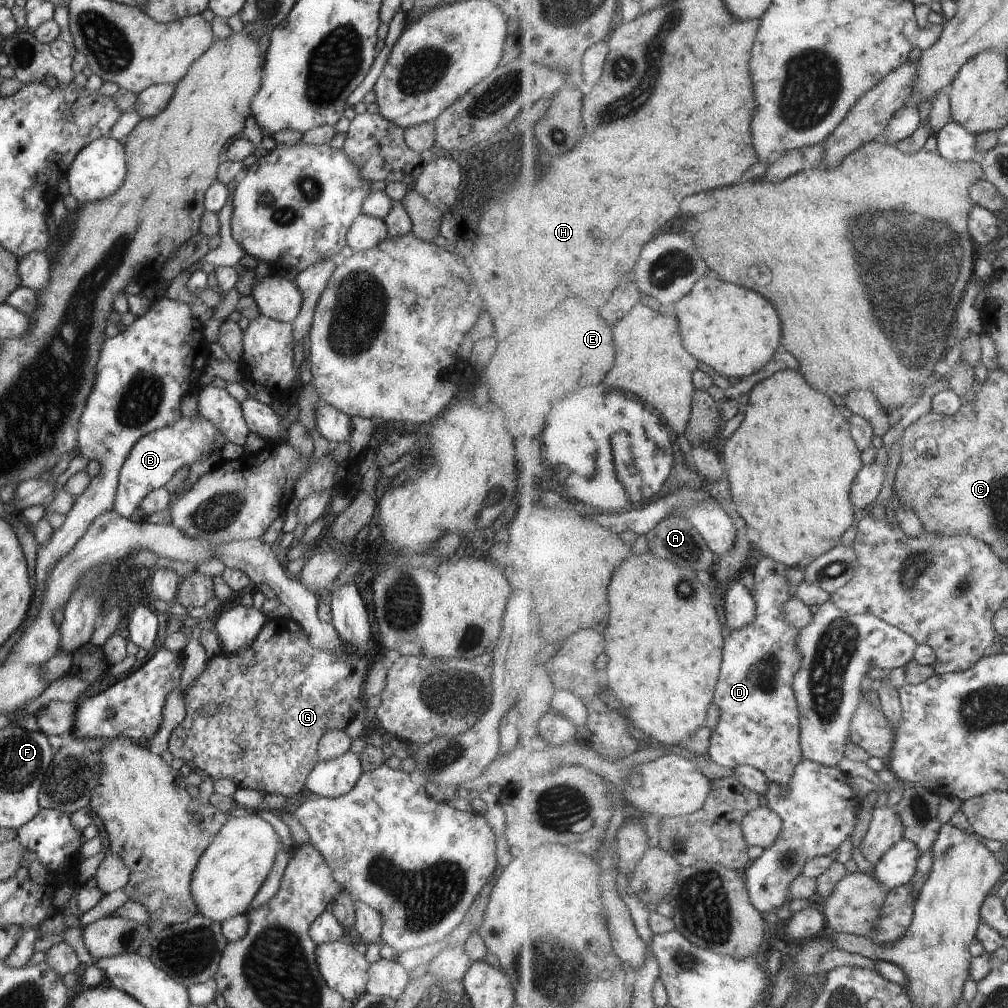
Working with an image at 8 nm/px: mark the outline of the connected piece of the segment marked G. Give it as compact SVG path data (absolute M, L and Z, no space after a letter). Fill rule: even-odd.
M267 618L243 652L219 652L208 659L201 674L184 692L186 715L170 732L166 749L212 780L228 778L236 788L255 789L264 795L281 794L285 798L295 796L318 760L318 740L327 731L343 729L359 710L364 676L372 661L369 654L359 657L351 646L343 644L341 653L313 648L293 619ZM203 704L217 704L217 708L209 716L201 716L197 710Z

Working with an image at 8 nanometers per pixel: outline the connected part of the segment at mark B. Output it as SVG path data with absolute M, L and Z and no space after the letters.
M199 414L194 420L181 416L168 427L144 434L129 449L119 469L112 509L122 517L129 518L146 492L165 484L181 465L193 463L203 454L207 454L212 446L220 450L222 444L223 440L217 427Z

